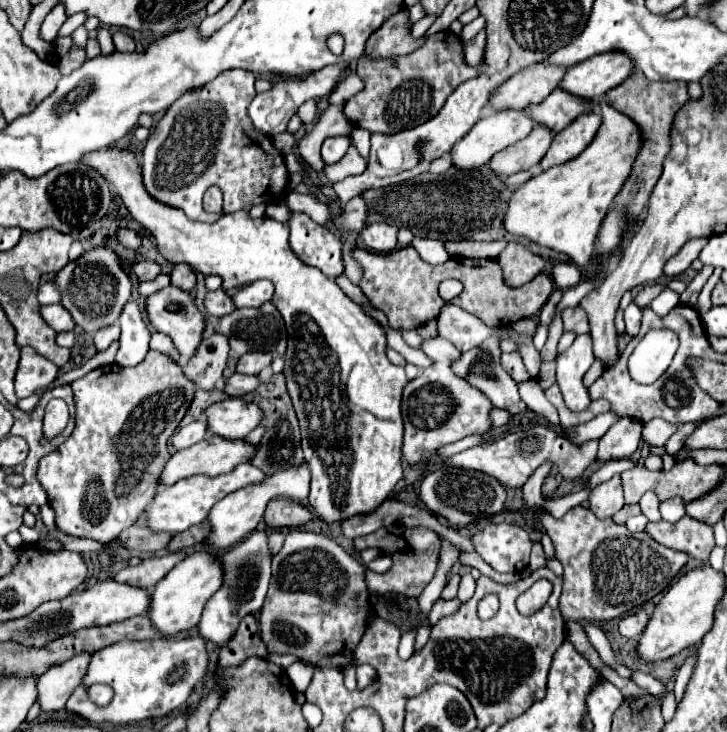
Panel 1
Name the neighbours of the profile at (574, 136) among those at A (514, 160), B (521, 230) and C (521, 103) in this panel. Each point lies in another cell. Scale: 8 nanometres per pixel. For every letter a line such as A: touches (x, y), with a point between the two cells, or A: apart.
A: touches (546, 150)
B: touches (580, 152)
C: apart

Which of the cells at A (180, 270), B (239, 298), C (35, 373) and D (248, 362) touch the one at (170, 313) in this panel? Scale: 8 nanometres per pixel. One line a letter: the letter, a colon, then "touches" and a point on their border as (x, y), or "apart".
A: touches (179, 288)
B: apart
C: apart
D: apart

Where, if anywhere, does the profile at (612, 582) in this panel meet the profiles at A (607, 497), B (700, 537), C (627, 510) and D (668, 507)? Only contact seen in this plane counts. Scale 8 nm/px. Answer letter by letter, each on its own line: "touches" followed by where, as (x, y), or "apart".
A: touches (598, 516)
B: touches (665, 546)
C: touches (616, 522)
D: apart

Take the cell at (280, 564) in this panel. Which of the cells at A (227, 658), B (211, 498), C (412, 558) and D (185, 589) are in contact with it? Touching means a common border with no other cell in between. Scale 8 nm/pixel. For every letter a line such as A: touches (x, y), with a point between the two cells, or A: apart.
A: touches (260, 636)
B: apart
C: touches (367, 587)
D: apart

